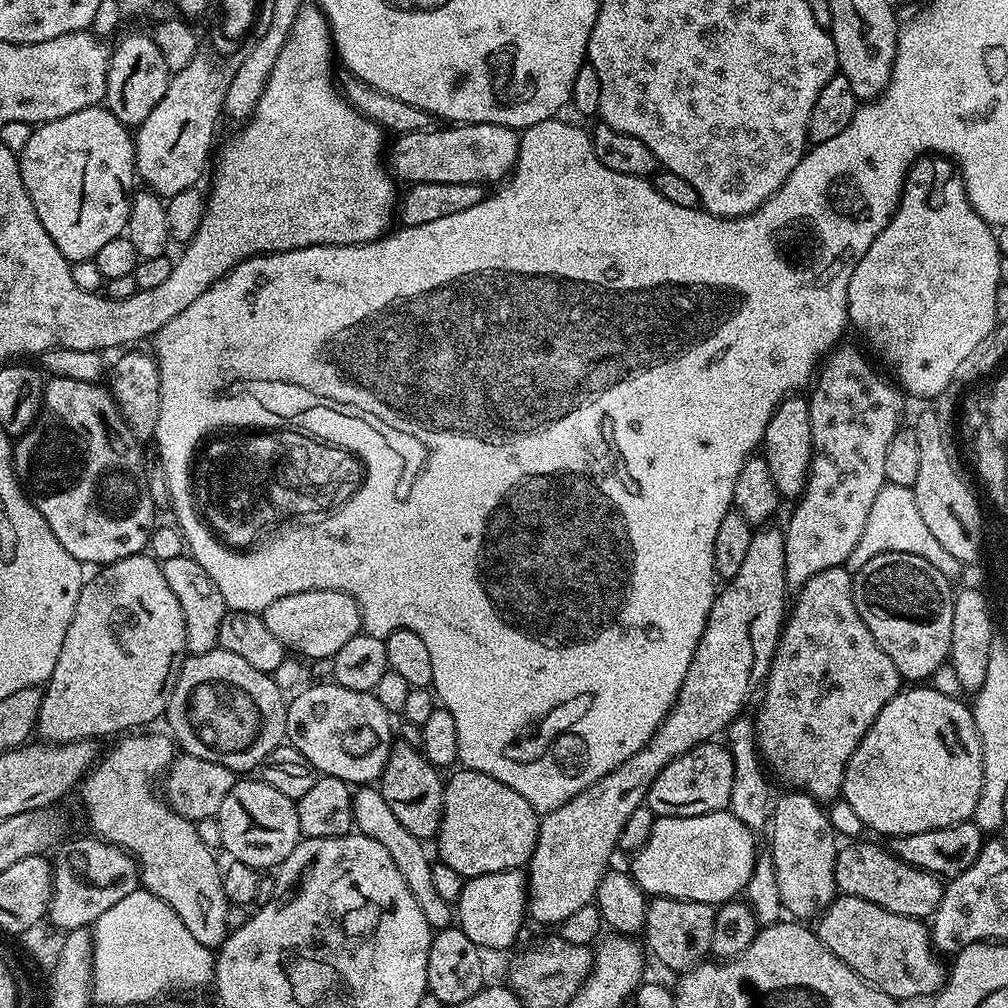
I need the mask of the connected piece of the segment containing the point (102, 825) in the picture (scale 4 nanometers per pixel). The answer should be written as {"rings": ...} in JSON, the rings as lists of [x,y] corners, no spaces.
{"rings":[[[156,730],[121,735],[115,741],[117,744],[105,756],[103,753],[89,768],[87,776],[78,788],[80,800],[84,803],[84,812],[88,815],[89,826],[92,827],[91,835],[107,840],[109,844],[116,844],[125,852],[131,852],[140,869],[143,891],[162,898],[162,902],[170,905],[178,914],[178,918],[186,922],[186,930],[194,934],[197,942],[216,950],[224,943],[230,931],[230,923],[228,924],[230,905],[224,893],[222,868],[221,865],[216,865],[217,853],[208,848],[206,842],[202,842],[202,838],[198,838],[195,823],[182,818],[182,814],[174,811],[168,801],[162,798],[157,785],[156,788],[152,785],[152,776],[163,777],[178,755],[177,745],[171,735],[163,731],[162,733],[152,731]]]}

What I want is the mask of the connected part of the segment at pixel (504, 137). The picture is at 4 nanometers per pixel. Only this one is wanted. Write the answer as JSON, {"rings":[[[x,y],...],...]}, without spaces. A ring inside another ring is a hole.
{"rings":[[[452,124],[433,126],[418,134],[396,136],[393,141],[390,144],[390,171],[397,181],[405,185],[470,182],[492,186],[515,169],[520,132],[497,124]]]}

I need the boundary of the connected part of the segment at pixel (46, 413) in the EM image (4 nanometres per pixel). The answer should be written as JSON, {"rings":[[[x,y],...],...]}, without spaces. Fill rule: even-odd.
{"rings":[[[55,377],[49,379],[44,385],[44,400],[40,404],[40,414],[31,428],[19,437],[14,444],[14,467],[16,469],[16,479],[26,489],[28,498],[33,506],[46,518],[46,526],[54,530],[54,538],[62,542],[62,547],[66,549],[66,554],[74,554],[74,558],[85,566],[103,566],[113,564],[127,556],[139,556],[147,549],[148,539],[152,533],[154,525],[157,523],[157,513],[154,502],[151,501],[150,490],[147,486],[147,474],[149,469],[144,466],[144,448],[136,441],[136,436],[132,433],[130,425],[124,421],[122,413],[116,409],[116,404],[112,401],[112,396],[99,383],[90,381],[74,381],[72,378]]]}

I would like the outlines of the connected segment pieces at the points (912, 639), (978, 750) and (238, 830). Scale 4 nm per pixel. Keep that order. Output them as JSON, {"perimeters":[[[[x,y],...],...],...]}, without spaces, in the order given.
{"perimeters":[[[[891,552],[878,554],[878,558],[870,558],[862,570],[852,577],[854,590],[854,606],[858,606],[858,614],[862,614],[862,622],[874,634],[874,642],[894,662],[901,677],[908,682],[924,682],[940,669],[950,656],[950,626],[954,622],[954,606],[949,577],[943,576],[926,558],[918,558],[909,552]]],[[[908,686],[882,706],[882,714],[874,718],[874,726],[870,726],[848,759],[844,775],[842,799],[862,818],[865,829],[872,831],[873,828],[885,838],[891,838],[972,820],[978,794],[982,794],[982,746],[971,707],[962,701],[931,686]]],[[[253,778],[237,779],[236,785],[222,801],[222,810],[215,816],[222,826],[220,848],[229,852],[232,860],[257,870],[276,870],[287,858],[302,837],[298,826],[296,801],[274,790],[266,781]]]]}

